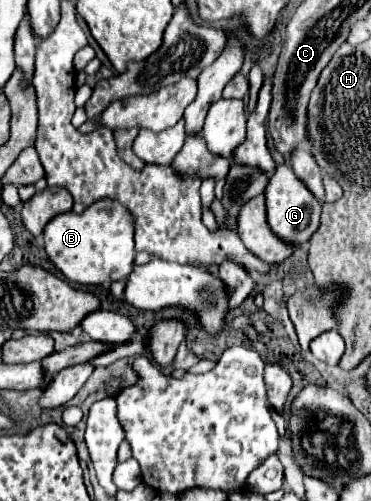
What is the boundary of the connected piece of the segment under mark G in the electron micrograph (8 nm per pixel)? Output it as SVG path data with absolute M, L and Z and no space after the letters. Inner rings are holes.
M282 164L282 166L276 168L276 172L272 174L264 194L266 194L266 218L268 218L270 230L290 246L306 244L312 238L312 234L316 232L316 228L318 228L322 204L294 176L294 172L292 172L292 168L288 164Z

